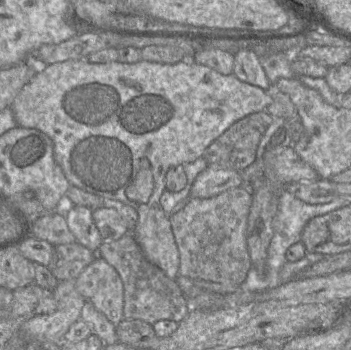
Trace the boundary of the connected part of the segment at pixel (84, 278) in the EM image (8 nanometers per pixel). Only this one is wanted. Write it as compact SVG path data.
M98 255L74 280L75 288L112 324L123 319L124 289L118 272Z

